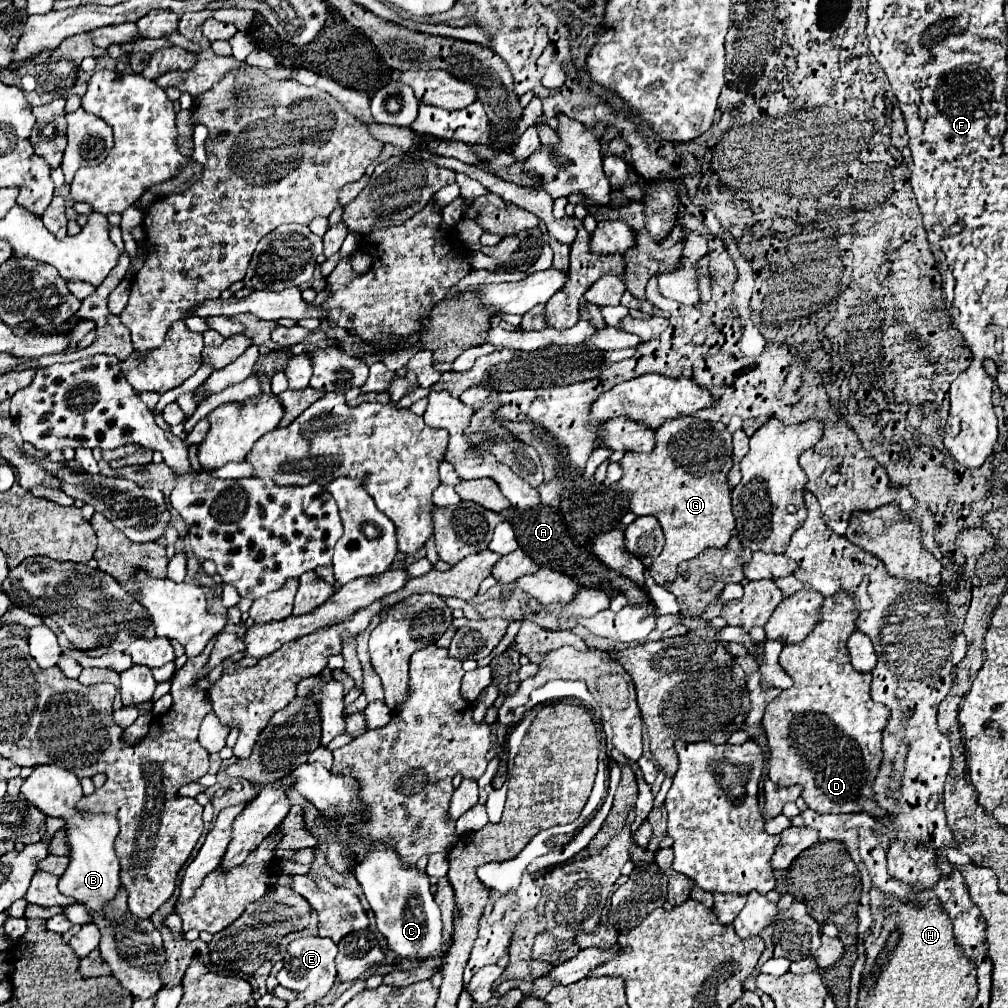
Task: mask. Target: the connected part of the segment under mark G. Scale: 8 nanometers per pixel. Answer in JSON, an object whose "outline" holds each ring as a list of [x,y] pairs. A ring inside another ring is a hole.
{"outline":[[[690,416],[680,420],[666,420],[666,424],[654,430],[654,440],[656,446],[648,454],[624,454],[624,458],[618,462],[624,474],[616,482],[616,488],[630,496],[630,512],[636,516],[654,516],[662,526],[666,544],[648,572],[658,584],[664,586],[668,580],[674,580],[676,564],[694,558],[704,548],[722,548],[732,536],[734,514],[730,506],[730,490],[726,484],[728,470],[732,468],[732,436],[722,422],[704,422]]]}

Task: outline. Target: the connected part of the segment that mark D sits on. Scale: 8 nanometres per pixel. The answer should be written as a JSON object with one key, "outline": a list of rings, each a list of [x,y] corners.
{"outline":[[[836,592],[836,596],[826,596],[820,606],[820,622],[814,630],[798,644],[784,646],[780,662],[794,678],[794,686],[782,690],[776,700],[766,708],[762,726],[768,738],[768,776],[780,786],[800,784],[802,798],[816,812],[866,812],[876,818],[886,814],[878,810],[872,800],[872,784],[882,760],[880,734],[890,716],[884,704],[874,704],[870,698],[870,674],[856,672],[850,664],[846,650],[846,638],[856,630],[856,606],[846,592]]]}

